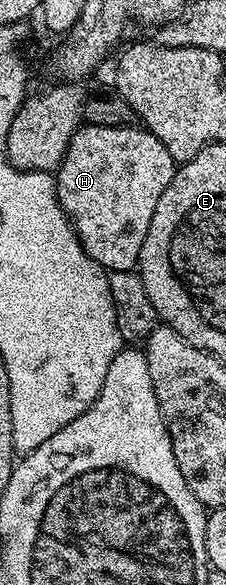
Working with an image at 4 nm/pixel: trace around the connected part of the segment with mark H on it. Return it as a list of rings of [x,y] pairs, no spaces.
[[[83,123],[79,127],[77,134],[70,139],[68,150],[62,159],[62,165],[56,169],[56,183],[58,185],[58,201],[60,206],[66,211],[70,218],[70,224],[74,227],[78,241],[82,243],[82,249],[95,260],[102,268],[110,272],[129,272],[137,269],[140,250],[144,246],[144,238],[148,234],[148,226],[152,226],[152,214],[156,214],[156,202],[160,202],[160,194],[168,190],[168,182],[172,182],[176,171],[176,161],[168,150],[164,150],[164,142],[156,138],[151,132],[146,131],[142,126],[100,126],[99,124]]]

